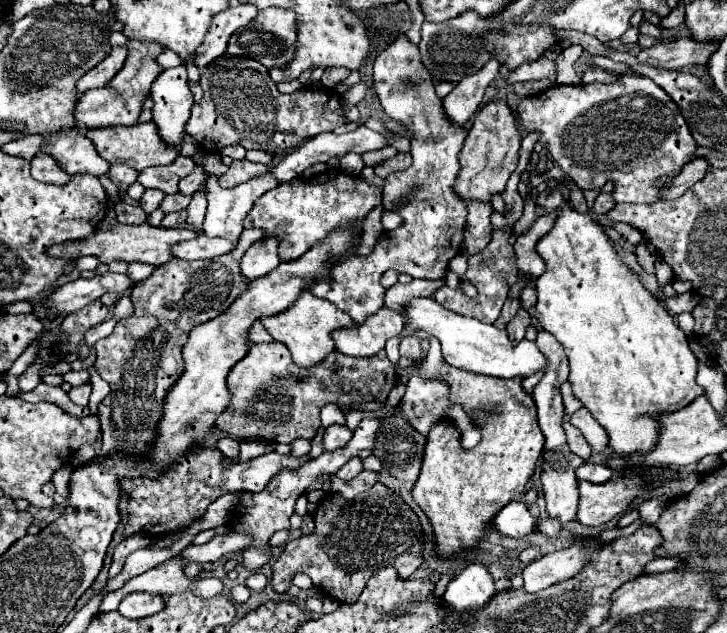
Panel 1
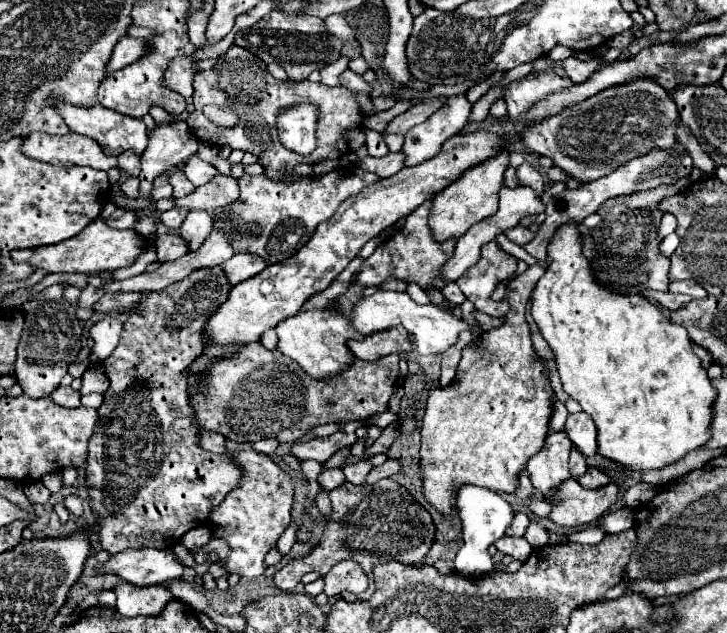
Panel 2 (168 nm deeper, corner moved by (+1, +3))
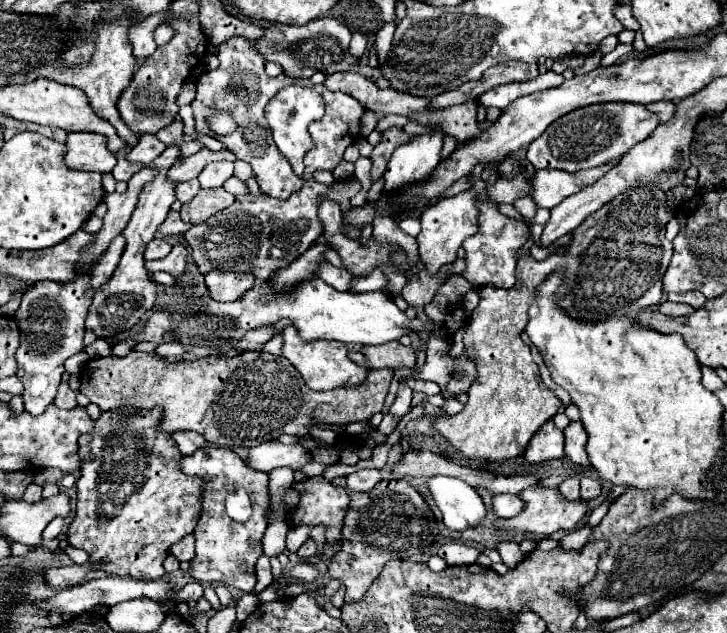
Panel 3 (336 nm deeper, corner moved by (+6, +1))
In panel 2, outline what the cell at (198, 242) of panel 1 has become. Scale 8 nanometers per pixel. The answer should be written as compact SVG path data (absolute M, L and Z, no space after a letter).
M159 235L155 241L155 251L157 259L165 263L189 253L189 245L185 245L185 241L181 241L179 235Z

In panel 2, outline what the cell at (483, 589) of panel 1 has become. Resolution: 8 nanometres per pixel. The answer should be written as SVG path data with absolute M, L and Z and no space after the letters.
M465 485L459 489L457 511L459 511L461 525L463 525L465 545L459 549L455 557L455 567L457 567L457 573L477 581L477 577L483 577L485 573L493 571L493 563L491 563L491 555L487 553L487 547L505 535L505 531L509 529L515 517L515 511L499 493L483 489L483 487L475 487L475 485Z

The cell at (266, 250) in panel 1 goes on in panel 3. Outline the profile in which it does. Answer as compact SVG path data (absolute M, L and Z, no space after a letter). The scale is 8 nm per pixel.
M212 271L206 275L206 287L208 287L208 293L214 301L236 301L254 283L256 283L256 279L250 273Z

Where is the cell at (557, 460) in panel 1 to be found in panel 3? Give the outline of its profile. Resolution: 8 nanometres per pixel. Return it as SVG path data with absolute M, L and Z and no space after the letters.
M552 419L544 423L530 439L524 457L528 461L548 461L548 459L564 457L564 433L556 429Z

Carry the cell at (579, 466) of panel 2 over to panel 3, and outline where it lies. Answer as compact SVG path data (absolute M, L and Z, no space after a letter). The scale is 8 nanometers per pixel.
M568 477L560 487L560 493L568 499L568 501L578 501L580 499L580 481L576 477Z

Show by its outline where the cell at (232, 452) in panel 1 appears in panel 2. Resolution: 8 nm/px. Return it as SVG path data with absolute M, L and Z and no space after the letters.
M213 431L201 433L201 447L203 449L213 451L213 453L225 453L227 449L223 445L225 445L225 437L221 437L219 433L213 433Z

